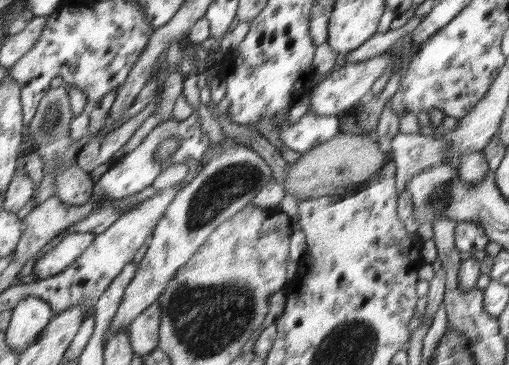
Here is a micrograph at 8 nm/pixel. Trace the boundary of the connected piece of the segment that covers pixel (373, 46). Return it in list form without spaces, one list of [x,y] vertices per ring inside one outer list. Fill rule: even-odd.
[[[413,16],[408,22],[389,29],[386,32],[378,32],[378,35],[370,37],[366,43],[362,43],[360,47],[356,47],[347,54],[342,55],[346,57],[345,65],[356,63],[362,60],[370,59],[375,55],[383,54],[391,45],[395,44],[402,36],[410,33],[422,22],[424,16]]]

